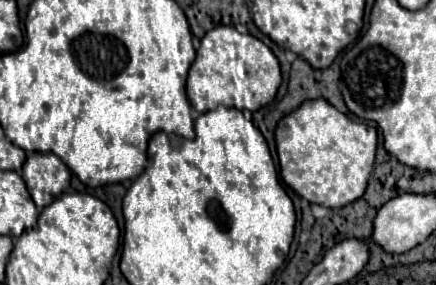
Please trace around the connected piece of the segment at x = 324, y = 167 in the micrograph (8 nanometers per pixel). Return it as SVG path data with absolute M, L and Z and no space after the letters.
M326 99L302 103L276 127L278 161L284 183L302 199L324 207L344 207L364 195L374 165L376 143L378 135L372 125L352 120Z

